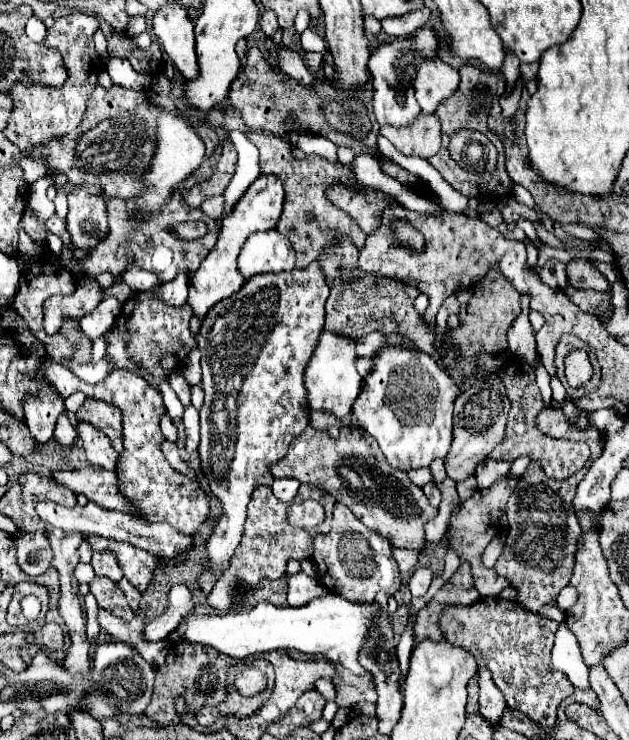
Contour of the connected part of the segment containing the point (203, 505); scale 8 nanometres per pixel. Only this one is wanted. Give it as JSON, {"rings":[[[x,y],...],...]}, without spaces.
{"rings":[[[47,362],[45,374],[49,382],[59,390],[63,398],[69,394],[81,390],[85,396],[93,396],[99,400],[105,400],[109,404],[115,404],[123,412],[123,454],[117,462],[117,476],[121,482],[121,494],[131,502],[131,506],[139,508],[143,514],[141,518],[149,524],[153,522],[167,522],[175,526],[181,534],[193,534],[199,530],[199,526],[207,520],[209,510],[211,510],[211,500],[209,496],[201,490],[197,482],[191,482],[183,474],[175,472],[163,450],[163,434],[159,428],[159,420],[167,412],[163,398],[157,390],[153,390],[147,382],[143,382],[141,376],[129,370],[115,370],[111,372],[103,382],[99,384],[87,384],[81,378],[77,378],[71,370],[63,368],[57,362]]]}

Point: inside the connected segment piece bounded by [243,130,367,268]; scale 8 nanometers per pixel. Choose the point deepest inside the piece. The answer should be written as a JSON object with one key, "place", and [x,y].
{"place":[307,215]}

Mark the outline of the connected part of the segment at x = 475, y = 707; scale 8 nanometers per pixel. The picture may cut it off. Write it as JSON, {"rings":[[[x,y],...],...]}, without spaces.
{"rings":[[[478,675],[471,678],[471,682],[468,682],[467,692],[467,712],[469,712],[469,714],[481,714],[481,712],[479,712]]]}

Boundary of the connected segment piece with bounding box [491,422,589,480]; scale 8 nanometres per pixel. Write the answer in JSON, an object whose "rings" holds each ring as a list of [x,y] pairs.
{"rings":[[[509,422],[509,426],[505,428],[505,438],[499,442],[499,446],[495,446],[495,450],[491,452],[491,458],[511,462],[519,456],[531,456],[533,460],[537,460],[543,466],[543,470],[547,472],[549,478],[563,480],[563,478],[579,472],[585,466],[585,462],[589,460],[589,446],[587,444],[575,444],[571,440],[549,438],[549,436],[539,432],[535,422]]]}

